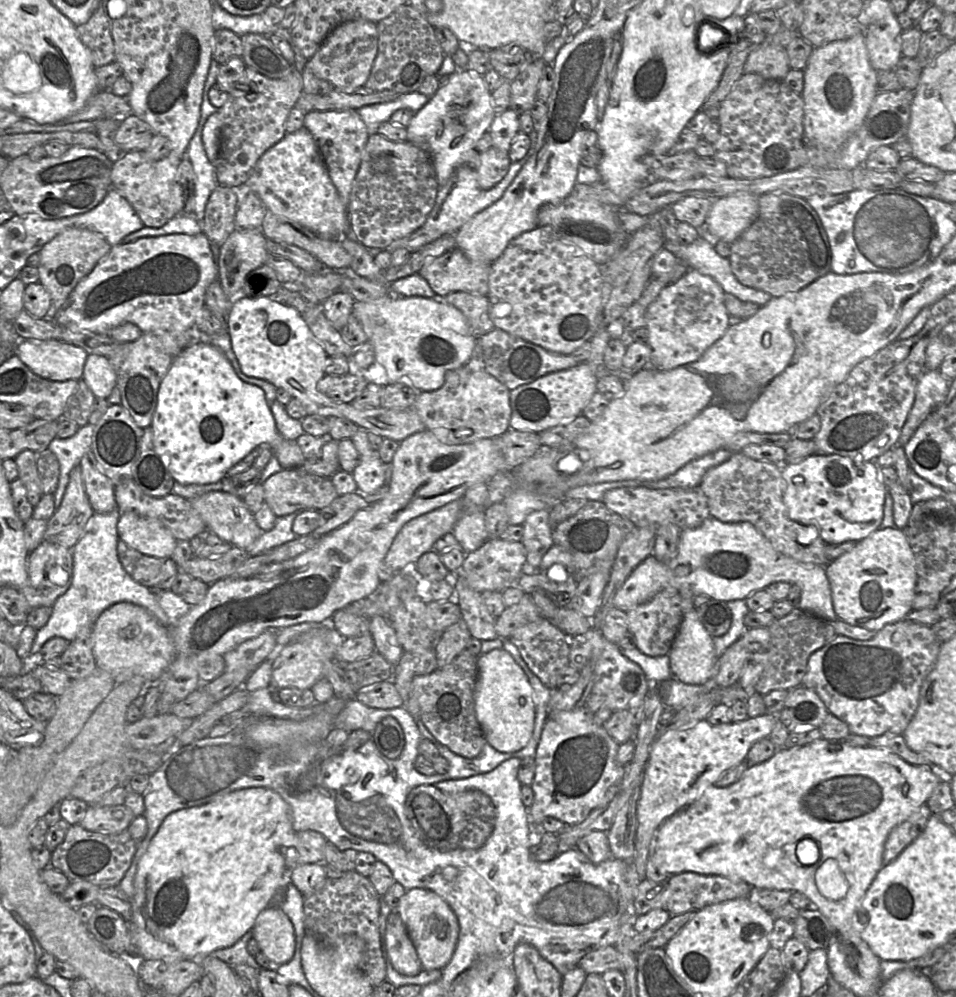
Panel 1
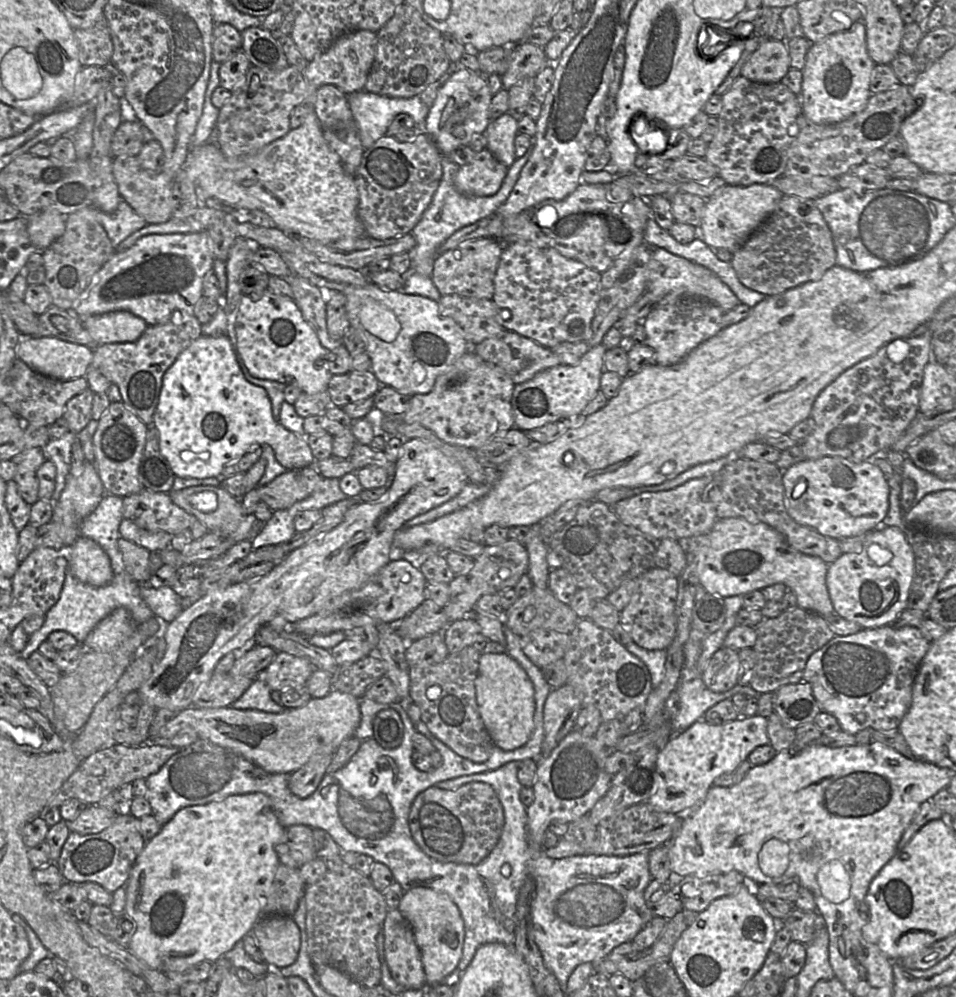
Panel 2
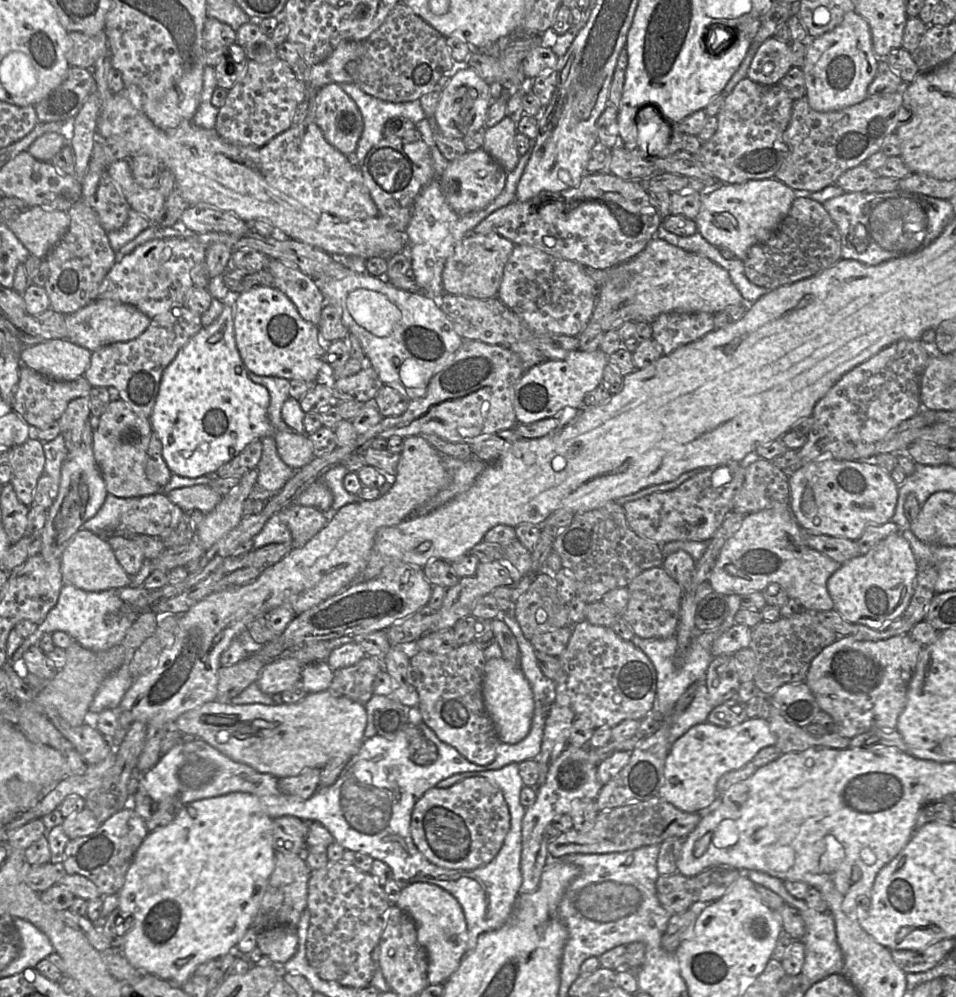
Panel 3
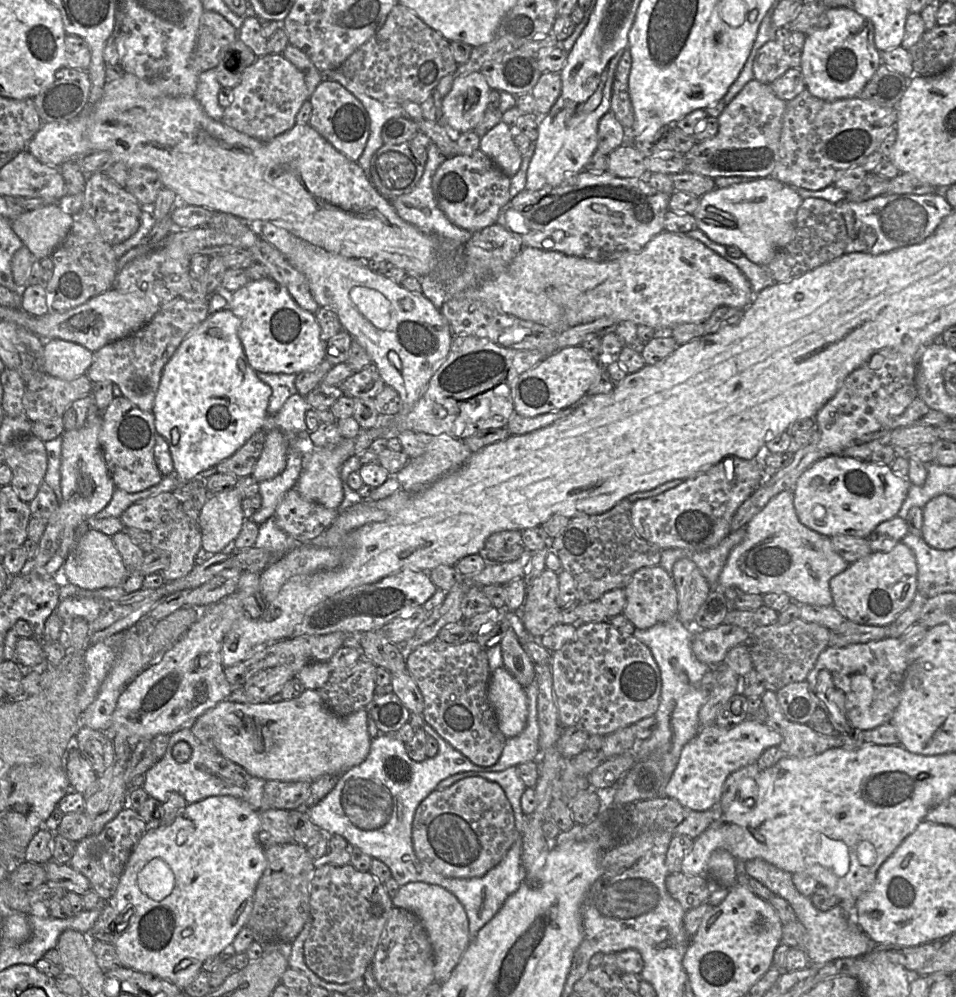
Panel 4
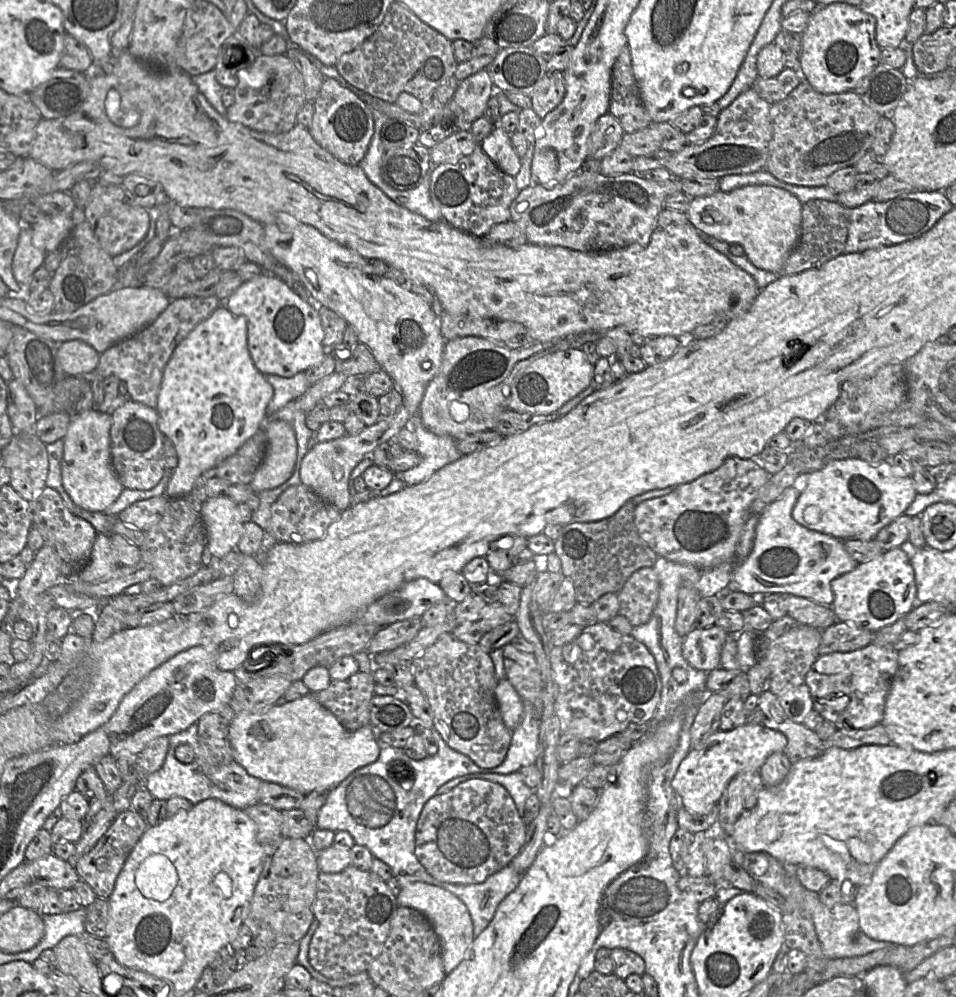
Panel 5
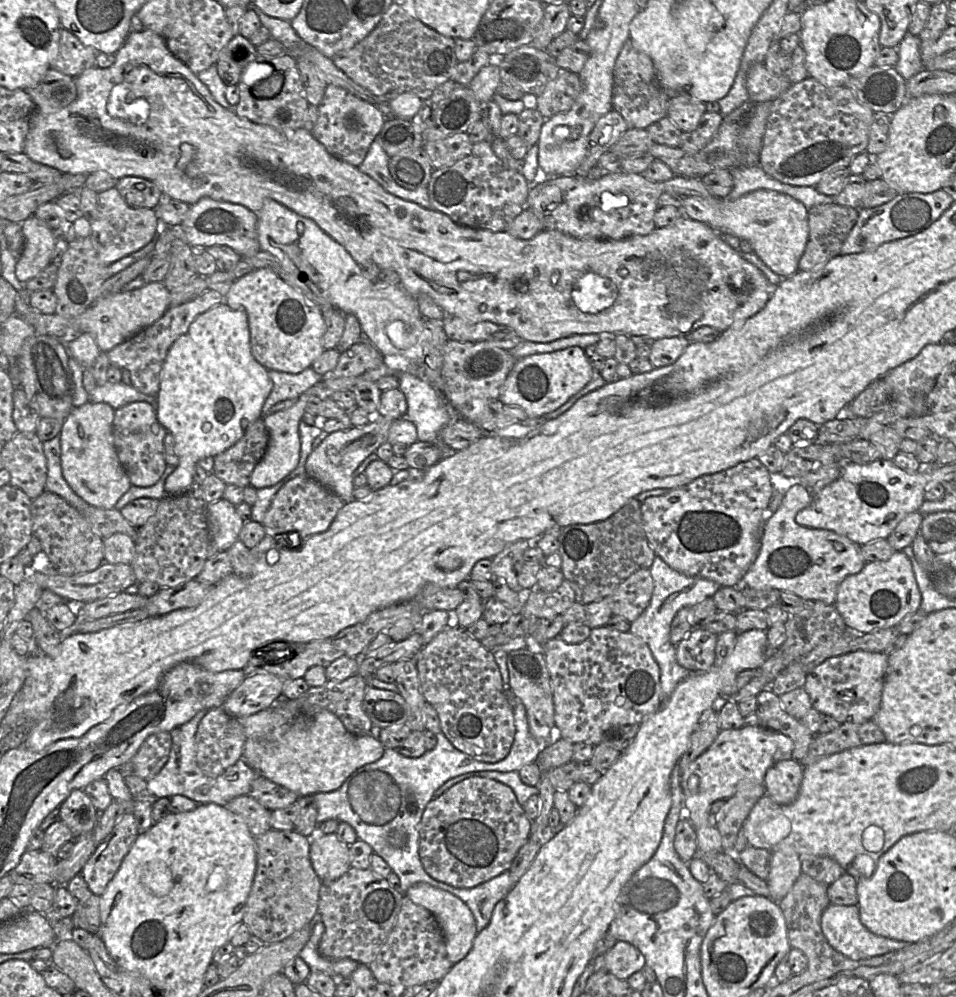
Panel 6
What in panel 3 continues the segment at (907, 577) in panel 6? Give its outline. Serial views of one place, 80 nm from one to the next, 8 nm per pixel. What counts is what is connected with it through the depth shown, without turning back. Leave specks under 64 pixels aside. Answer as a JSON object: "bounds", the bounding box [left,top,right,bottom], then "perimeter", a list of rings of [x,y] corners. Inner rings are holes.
{"bounds":[827,532,917,629],"perimeter":[[[901,532],[880,540],[866,554],[841,564],[827,580],[834,609],[853,624],[880,629],[903,615],[914,592],[917,561],[909,542]]]}

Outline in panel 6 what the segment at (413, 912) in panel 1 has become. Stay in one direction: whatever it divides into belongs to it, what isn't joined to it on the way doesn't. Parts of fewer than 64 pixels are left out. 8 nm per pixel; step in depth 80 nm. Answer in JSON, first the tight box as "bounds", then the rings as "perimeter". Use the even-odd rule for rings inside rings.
{"bounds":[405,882,477,964],"perimeter":[[[424,882],[412,885],[405,892],[405,896],[415,904],[429,910],[435,916],[445,937],[445,946],[450,962],[456,964],[465,958],[472,949],[477,934],[475,919],[469,907],[452,893]]]}

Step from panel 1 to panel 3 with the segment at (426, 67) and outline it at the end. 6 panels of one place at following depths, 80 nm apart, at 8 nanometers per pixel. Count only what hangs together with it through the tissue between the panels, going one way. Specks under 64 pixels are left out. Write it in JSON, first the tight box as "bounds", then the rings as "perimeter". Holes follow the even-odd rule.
{"bounds":[346,2,453,103],"perimeter":[[[399,2],[384,23],[365,40],[364,53],[346,65],[353,83],[365,93],[393,103],[419,100],[453,67],[446,38]]]}

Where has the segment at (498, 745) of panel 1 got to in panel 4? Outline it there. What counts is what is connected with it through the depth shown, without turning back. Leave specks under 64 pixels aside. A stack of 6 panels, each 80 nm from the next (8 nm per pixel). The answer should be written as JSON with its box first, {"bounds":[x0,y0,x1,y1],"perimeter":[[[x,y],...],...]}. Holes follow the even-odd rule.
{"bounds":[488,666,527,739],"perimeter":[[[504,666],[492,671],[488,698],[504,736],[508,739],[519,735],[527,722],[527,695],[525,688]]]}

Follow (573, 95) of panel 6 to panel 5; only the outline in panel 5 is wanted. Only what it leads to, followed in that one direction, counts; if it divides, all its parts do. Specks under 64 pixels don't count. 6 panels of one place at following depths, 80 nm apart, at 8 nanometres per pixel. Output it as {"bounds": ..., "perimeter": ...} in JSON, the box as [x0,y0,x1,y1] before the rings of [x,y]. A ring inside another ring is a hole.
{"bounds":[530,71,565,119],"perimeter":[[[561,71],[547,72],[530,95],[532,109],[543,119],[563,101],[565,93],[564,73]]]}

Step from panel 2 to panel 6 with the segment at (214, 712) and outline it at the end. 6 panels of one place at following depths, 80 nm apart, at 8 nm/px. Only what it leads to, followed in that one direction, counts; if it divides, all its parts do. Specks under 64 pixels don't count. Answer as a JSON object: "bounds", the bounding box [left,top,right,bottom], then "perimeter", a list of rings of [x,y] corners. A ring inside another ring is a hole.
{"bounds":[240,702,384,797],"perimeter":[[[279,702],[258,713],[240,719],[245,732],[243,759],[260,776],[279,784],[303,797],[338,789],[358,768],[379,760],[384,745],[372,735],[354,735],[347,731],[340,719],[322,709],[311,717],[287,719],[279,713]]]}

